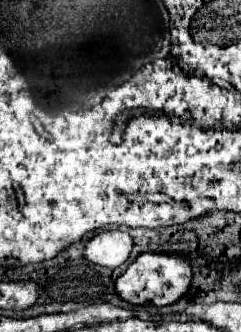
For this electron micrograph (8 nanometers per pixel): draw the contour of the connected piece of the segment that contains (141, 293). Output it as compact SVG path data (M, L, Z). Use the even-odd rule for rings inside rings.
M141 253L129 267L127 271L115 281L115 291L117 295L131 303L131 305L149 305L153 303L155 307L161 305L171 305L179 297L187 293L191 285L191 265L179 257L179 255L163 255L163 253Z

